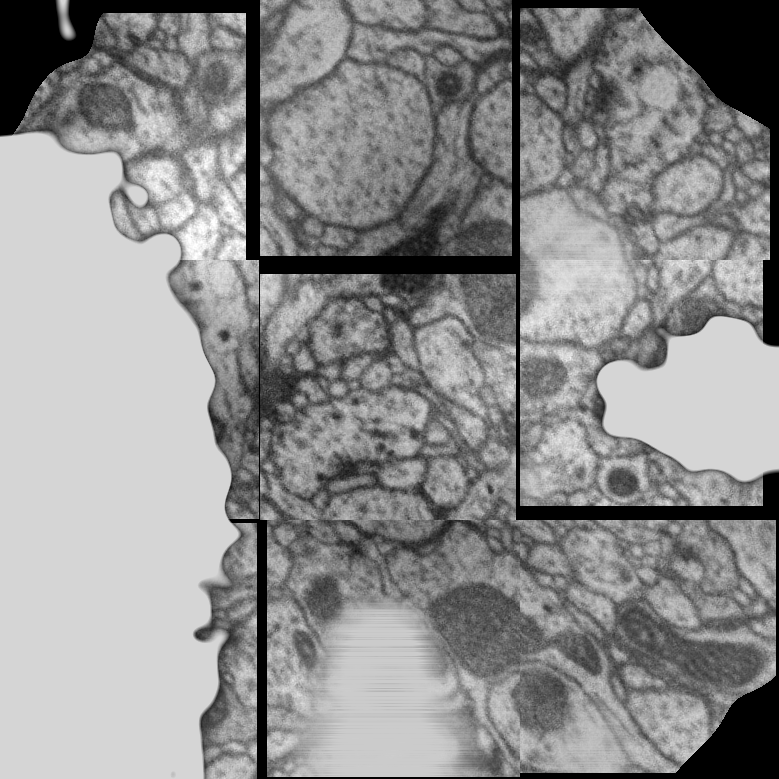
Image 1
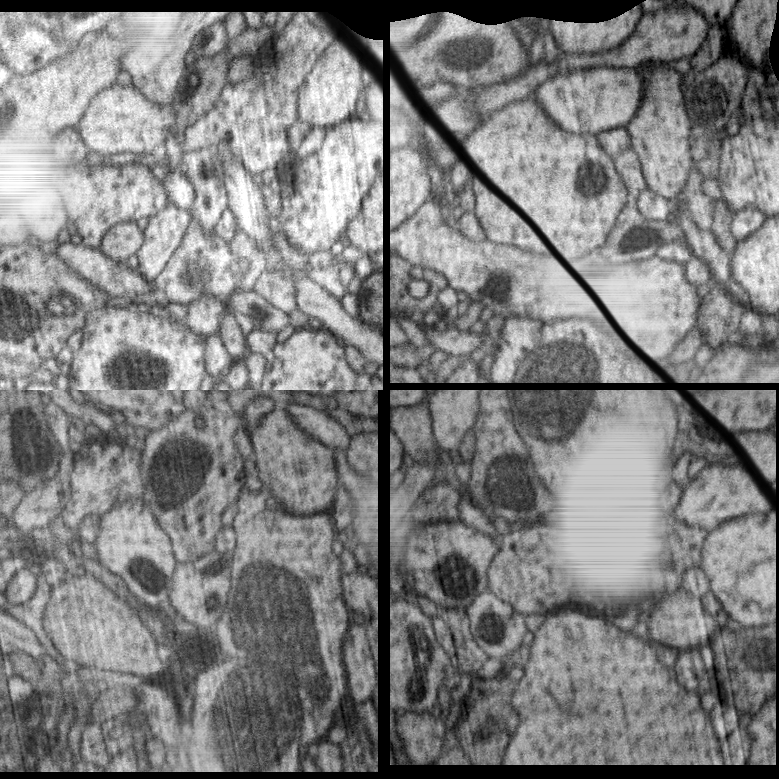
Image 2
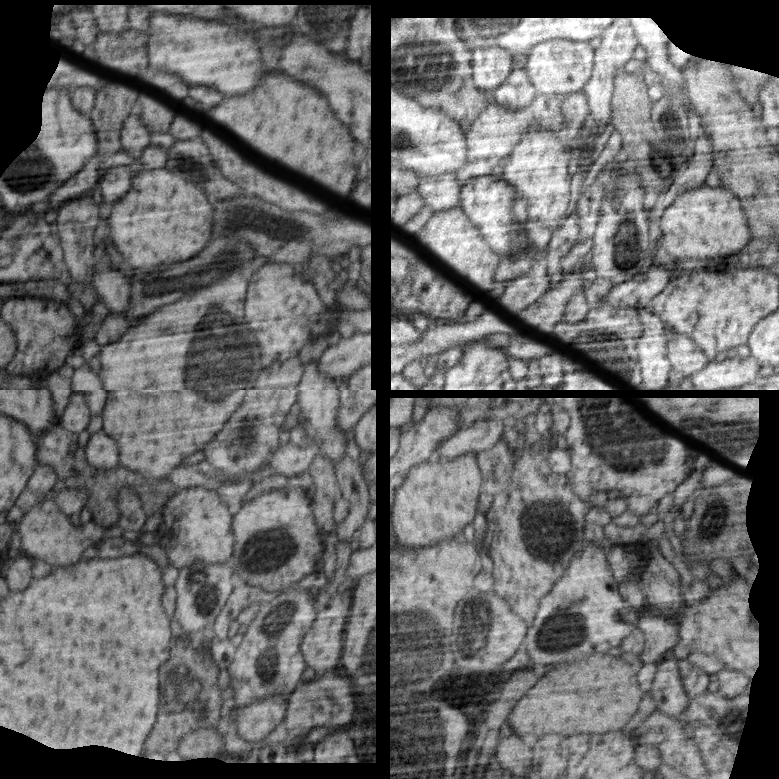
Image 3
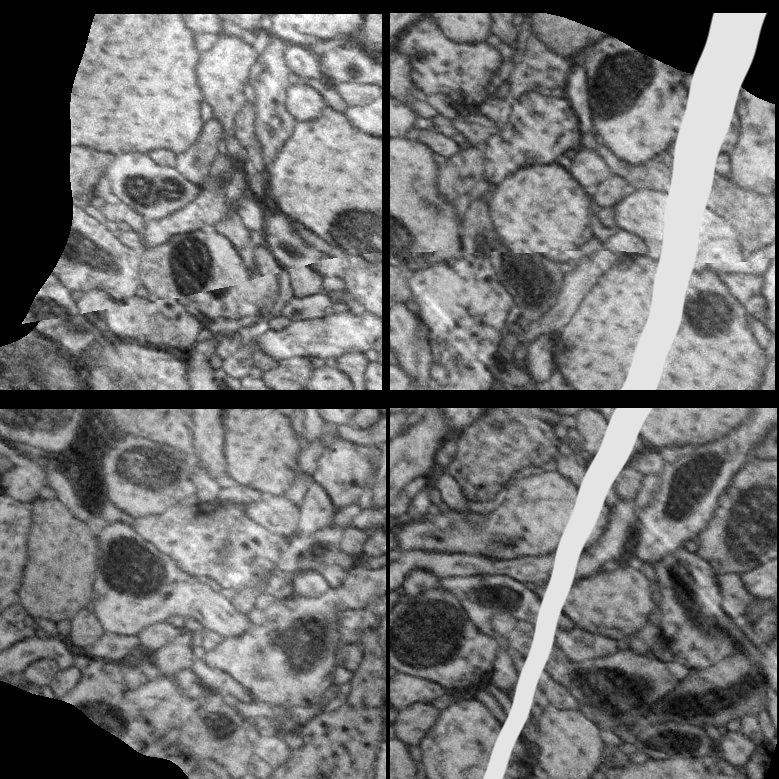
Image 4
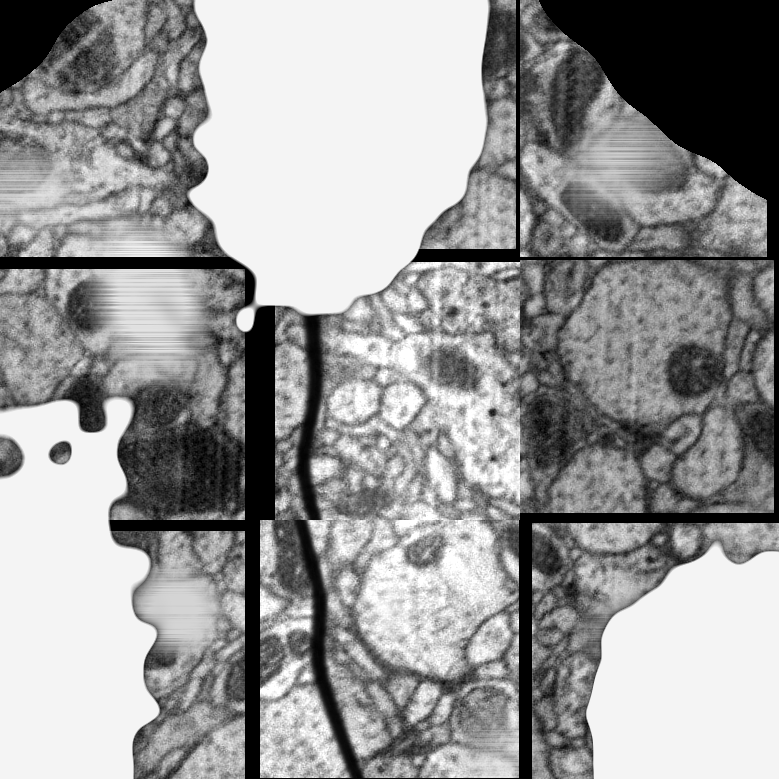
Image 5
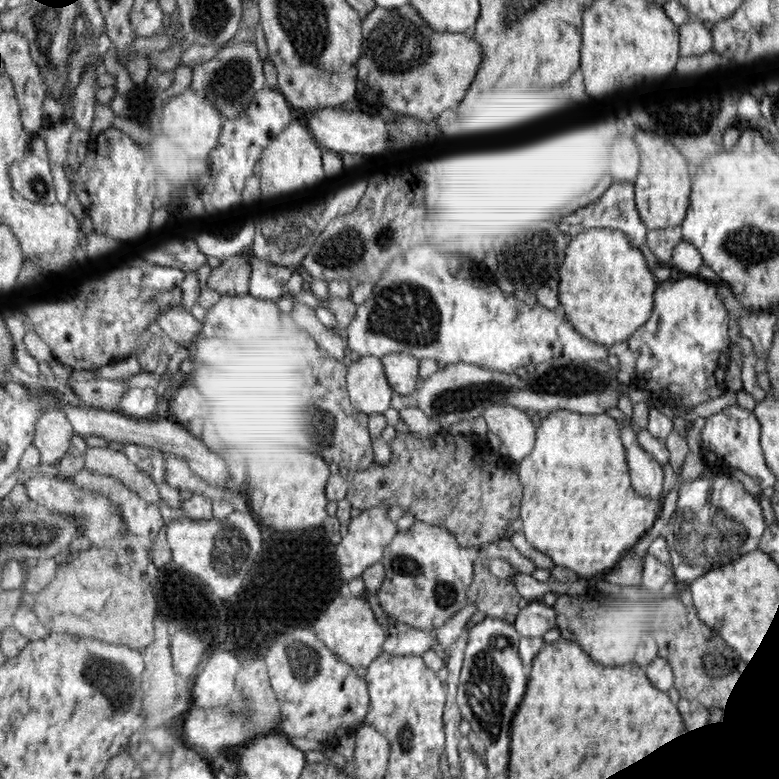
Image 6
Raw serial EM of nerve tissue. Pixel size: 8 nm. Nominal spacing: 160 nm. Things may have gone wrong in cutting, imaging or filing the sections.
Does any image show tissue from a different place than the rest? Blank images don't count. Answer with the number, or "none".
none

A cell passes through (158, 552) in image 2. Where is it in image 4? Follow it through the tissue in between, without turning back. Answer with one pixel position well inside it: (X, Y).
(134, 585)

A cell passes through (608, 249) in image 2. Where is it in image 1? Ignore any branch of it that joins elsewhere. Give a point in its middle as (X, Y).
(446, 84)

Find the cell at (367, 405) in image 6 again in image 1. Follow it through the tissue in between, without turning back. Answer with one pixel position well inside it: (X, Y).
(445, 486)

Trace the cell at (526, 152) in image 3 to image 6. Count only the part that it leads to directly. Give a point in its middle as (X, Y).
(289, 171)

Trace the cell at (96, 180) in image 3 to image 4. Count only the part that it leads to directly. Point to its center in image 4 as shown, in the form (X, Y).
(575, 90)

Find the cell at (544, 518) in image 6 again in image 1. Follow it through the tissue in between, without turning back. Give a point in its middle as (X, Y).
(581, 289)

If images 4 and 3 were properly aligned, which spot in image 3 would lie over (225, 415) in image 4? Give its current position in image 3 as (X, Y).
(410, 548)

